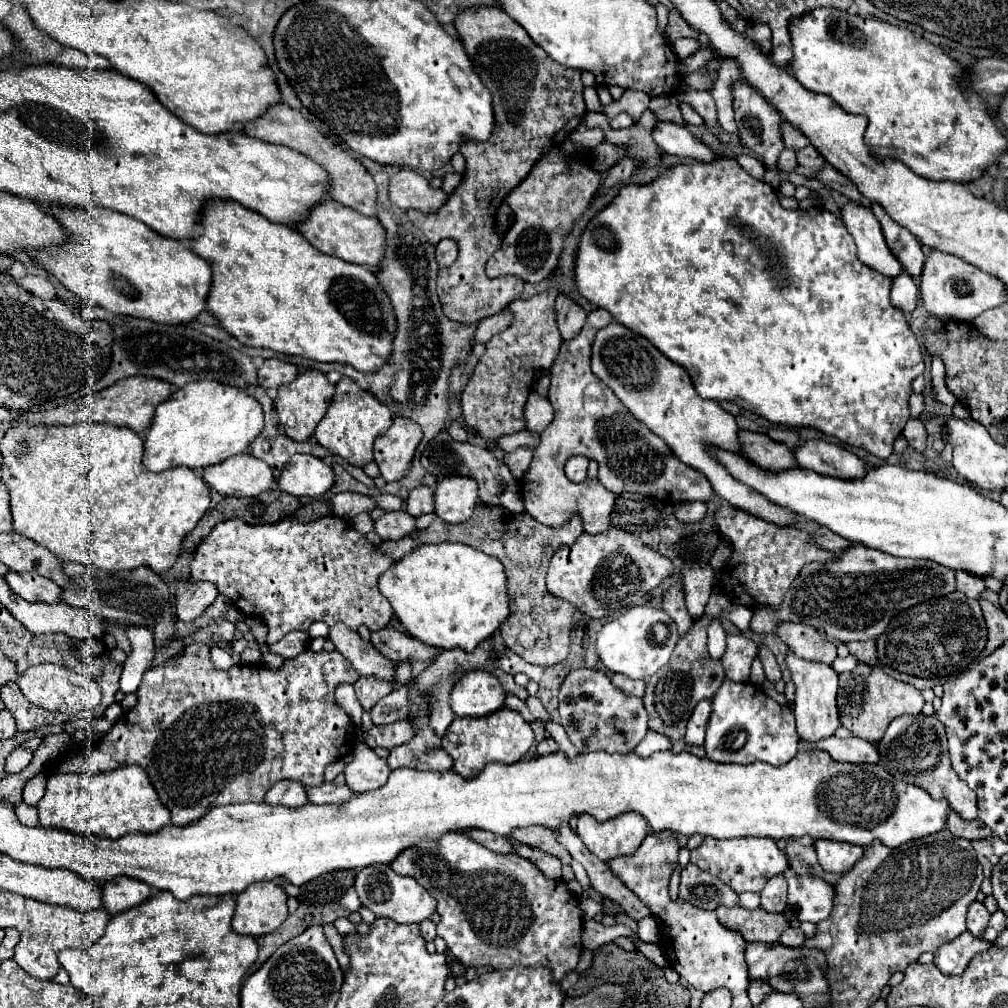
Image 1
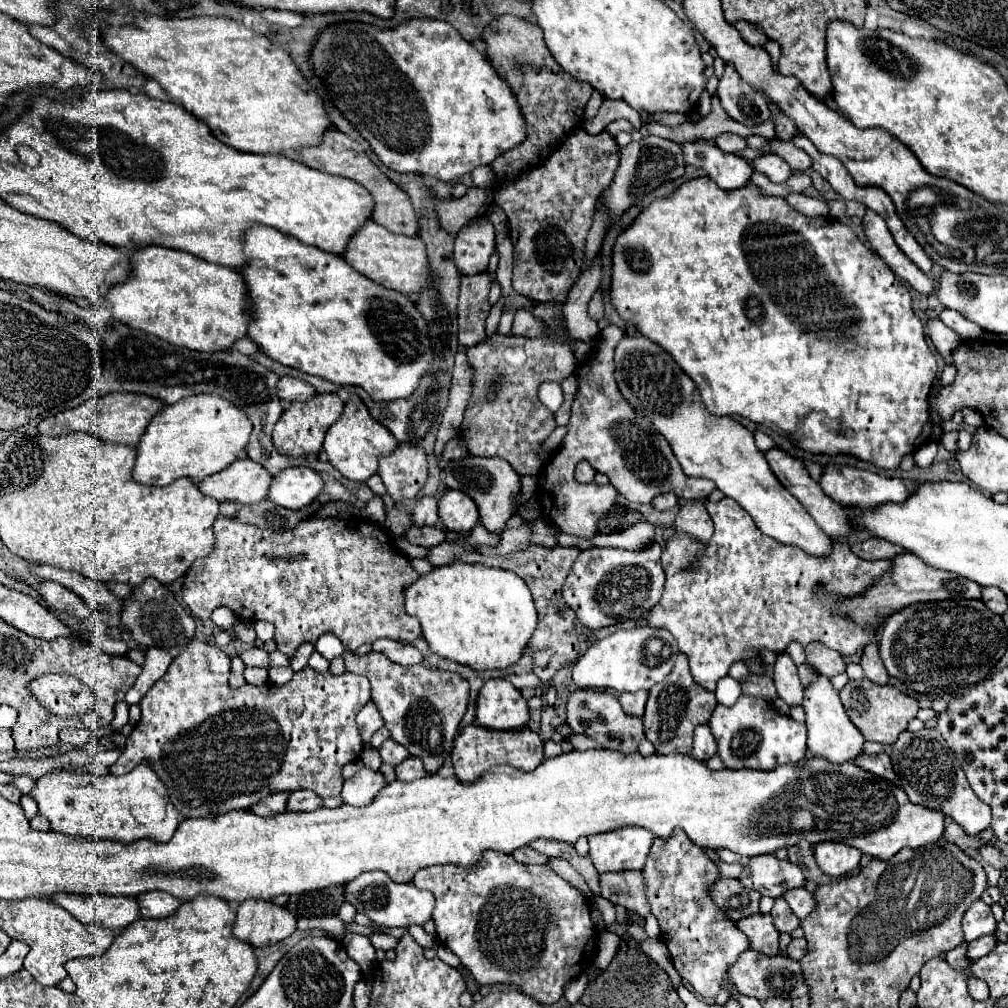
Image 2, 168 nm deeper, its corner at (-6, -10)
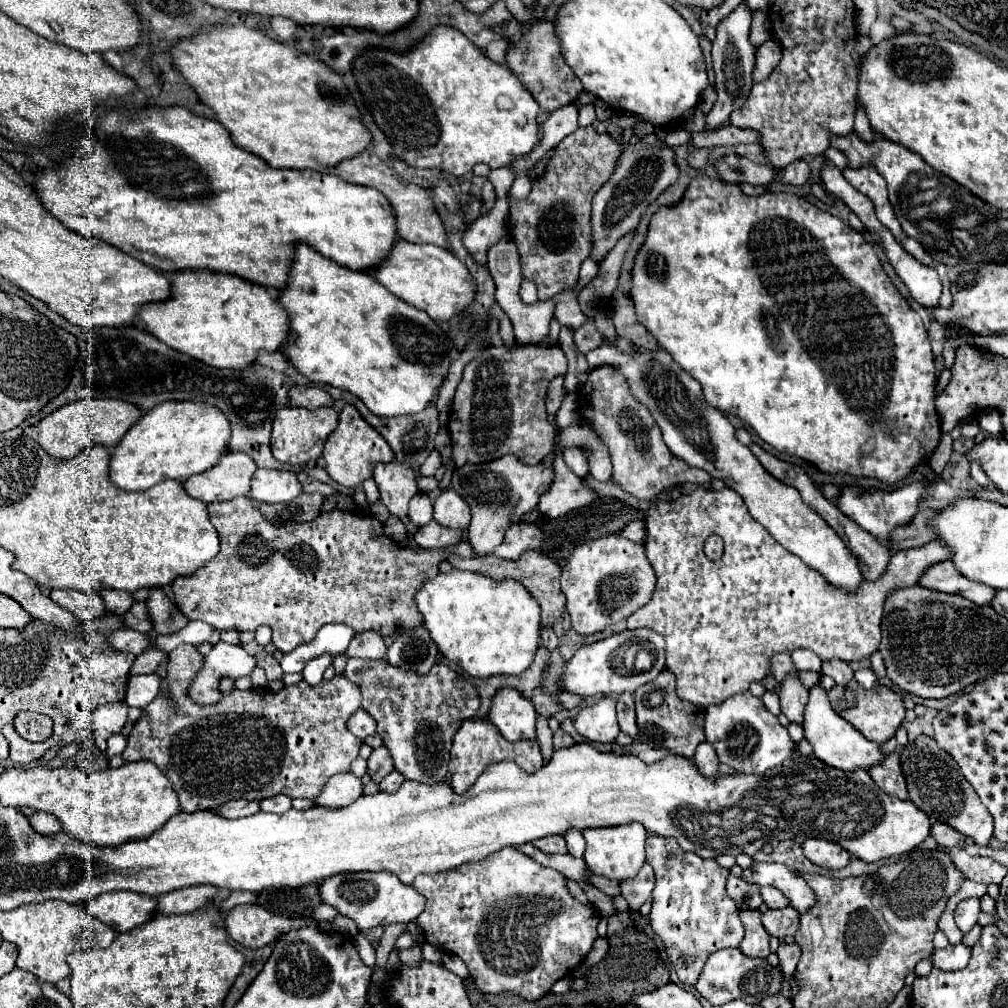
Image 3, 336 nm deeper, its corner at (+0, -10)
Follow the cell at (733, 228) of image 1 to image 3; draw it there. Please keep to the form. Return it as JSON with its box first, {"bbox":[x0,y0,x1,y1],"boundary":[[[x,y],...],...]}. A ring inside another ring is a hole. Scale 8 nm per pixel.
{"bbox":[629,176,941,484],"boundary":[[[709,176],[693,178],[679,204],[665,206],[651,218],[647,240],[635,258],[633,288],[629,296],[635,302],[639,322],[653,332],[659,346],[701,384],[707,404],[751,424],[757,436],[779,452],[799,456],[827,474],[867,476],[877,478],[883,484],[895,484],[909,476],[919,464],[927,464],[939,446],[941,426],[935,410],[937,376],[923,320],[885,274],[875,248],[865,242],[859,232],[851,230],[849,224],[797,194],[767,192],[753,198],[745,196],[737,184]]]}

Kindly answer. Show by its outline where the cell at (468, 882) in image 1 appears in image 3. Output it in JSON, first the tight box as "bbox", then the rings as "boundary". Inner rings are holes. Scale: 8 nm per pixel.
{"bbox":[413,846,601,1000],"boundary":[[[509,846],[481,862],[465,862],[441,874],[417,876],[413,886],[425,896],[427,904],[415,922],[423,930],[425,942],[459,956],[467,964],[481,992],[515,992],[525,1000],[539,1000],[557,980],[571,974],[583,962],[597,938],[597,924],[601,920],[593,908],[571,898],[565,880],[557,870],[539,866],[533,858]]]}

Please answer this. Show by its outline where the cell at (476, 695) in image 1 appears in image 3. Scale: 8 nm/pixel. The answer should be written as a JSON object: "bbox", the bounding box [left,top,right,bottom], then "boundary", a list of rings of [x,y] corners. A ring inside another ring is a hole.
{"bbox":[489,688,537,742],"boundary":[[[503,688],[493,696],[489,720],[509,742],[535,740],[537,712],[525,696],[513,688]]]}

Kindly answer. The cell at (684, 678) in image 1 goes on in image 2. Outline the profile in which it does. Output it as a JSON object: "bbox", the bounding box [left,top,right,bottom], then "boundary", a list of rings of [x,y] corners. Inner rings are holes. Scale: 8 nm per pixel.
{"bbox":[643,654,717,754],"boundary":[[[679,654],[671,674],[663,682],[659,682],[659,686],[653,686],[649,690],[649,700],[643,714],[647,740],[655,744],[659,754],[673,754],[673,752],[689,754],[693,742],[693,728],[697,724],[709,722],[715,706],[717,706],[715,694],[701,688],[693,680],[689,672],[689,658],[685,654]]]}

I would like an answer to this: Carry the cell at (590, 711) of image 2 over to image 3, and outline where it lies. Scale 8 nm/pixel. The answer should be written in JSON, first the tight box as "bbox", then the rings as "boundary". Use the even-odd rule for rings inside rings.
{"bbox":[575,698,619,742],"boundary":[[[601,698],[595,704],[581,708],[581,712],[575,718],[575,728],[591,742],[615,742],[619,734],[615,700]]]}

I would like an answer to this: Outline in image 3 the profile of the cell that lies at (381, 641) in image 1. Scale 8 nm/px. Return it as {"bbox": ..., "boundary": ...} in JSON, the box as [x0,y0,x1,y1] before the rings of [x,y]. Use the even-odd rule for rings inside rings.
{"bbox":[345,630,387,660],"boundary":[[[365,630],[353,636],[353,640],[349,642],[345,656],[347,658],[371,658],[371,660],[379,660],[383,658],[387,652],[387,646],[383,642],[383,638],[375,632],[375,630]]]}

